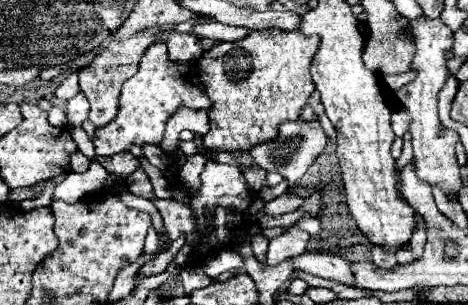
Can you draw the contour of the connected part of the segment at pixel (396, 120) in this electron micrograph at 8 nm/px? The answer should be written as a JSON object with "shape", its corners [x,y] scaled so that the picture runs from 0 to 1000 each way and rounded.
{"shape":[[[863,357],[838,370],[838,416],[842,416],[846,449],[859,449],[872,430],[872,370]]]}

